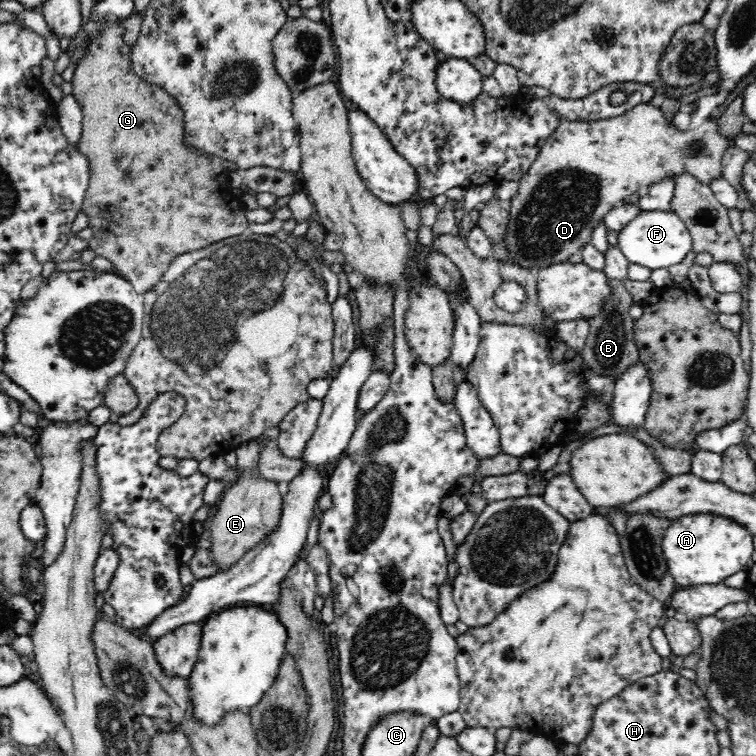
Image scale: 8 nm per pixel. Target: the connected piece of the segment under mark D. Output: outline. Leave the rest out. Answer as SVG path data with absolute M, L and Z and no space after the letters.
M656 102L637 104L624 114L609 119L561 120L558 128L542 145L529 171L519 180L518 192L511 200L505 244L511 252L513 264L538 271L552 264L564 263L568 256L578 253L590 242L594 226L611 208L622 205L638 190L643 193L652 182L668 176L677 177L684 170L704 184L710 184L710 180L716 176L722 177L720 160L731 145L731 140L716 130L718 120L714 121L711 117L704 119L695 130L681 132L674 126L670 127Z

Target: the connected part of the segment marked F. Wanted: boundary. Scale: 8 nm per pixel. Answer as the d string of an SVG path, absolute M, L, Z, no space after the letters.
M642 210L640 214L628 222L617 234L616 245L628 262L640 264L648 269L657 270L658 268L668 269L672 264L678 264L686 258L686 254L692 250L692 237L686 228L684 221L671 210Z

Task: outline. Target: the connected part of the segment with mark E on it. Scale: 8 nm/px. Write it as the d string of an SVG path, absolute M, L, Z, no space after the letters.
M252 438L241 443L234 450L237 462L234 467L238 471L236 482L228 484L222 493L222 500L212 518L210 540L211 557L219 564L222 571L236 564L254 546L264 541L264 538L278 526L282 512L283 494L275 480L266 480L257 472L257 466L263 451L264 443L260 438Z

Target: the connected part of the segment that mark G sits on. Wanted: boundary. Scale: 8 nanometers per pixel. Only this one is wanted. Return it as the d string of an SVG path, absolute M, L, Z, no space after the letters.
M104 16L103 19L102 29L98 31L96 36L92 34L90 40L86 42L82 57L77 61L74 75L70 81L72 85L71 94L76 98L80 109L82 109L82 132L80 132L80 140L76 142L76 149L86 156L88 173L90 173L88 188L82 200L80 212L88 216L86 227L92 230L92 236L87 240L87 248L94 251L95 256L107 258L112 263L113 271L116 274L128 280L136 292L144 294L162 279L174 257L186 254L186 252L200 250L200 248L206 248L209 244L246 232L249 223L246 214L249 209L241 197L235 196L230 190L229 169L224 166L222 159L213 158L210 154L191 148L185 143L184 115L177 100L172 98L161 86L145 82L134 73L131 62L131 45L126 43L123 37L125 31L122 25L123 19L115 18L115 20L112 20L108 16Z

